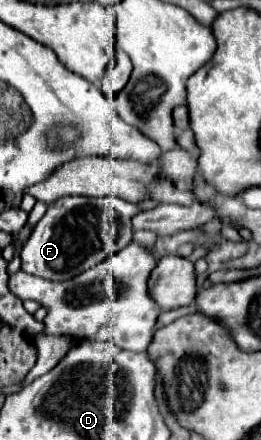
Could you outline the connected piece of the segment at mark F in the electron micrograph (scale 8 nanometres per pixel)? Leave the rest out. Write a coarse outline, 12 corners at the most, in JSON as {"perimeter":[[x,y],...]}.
{"perimeter":[[60,197],[22,269],[68,281],[132,241],[138,205]]}

